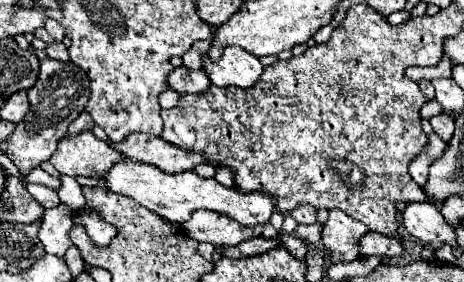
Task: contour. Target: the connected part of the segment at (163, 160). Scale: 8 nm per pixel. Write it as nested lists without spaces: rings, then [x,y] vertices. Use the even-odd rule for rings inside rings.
[[[132,133],[122,143],[112,143],[108,139],[108,145],[130,161],[150,163],[168,173],[188,171],[188,169],[194,169],[196,165],[204,163],[202,153],[180,151],[172,143],[166,143],[162,137],[154,137],[154,135],[146,135],[146,133]]]

